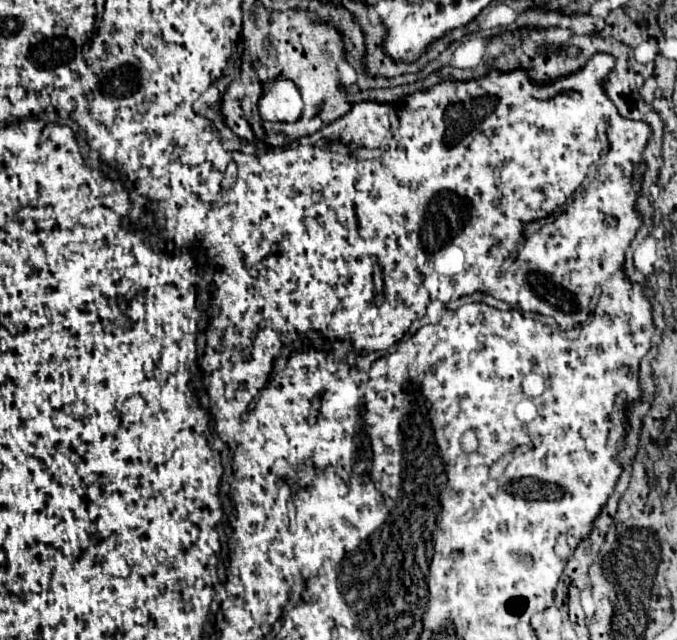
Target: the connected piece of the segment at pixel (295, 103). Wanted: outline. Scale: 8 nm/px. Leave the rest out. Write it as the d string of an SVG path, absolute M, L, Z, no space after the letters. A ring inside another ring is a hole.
M277 80L265 90L259 102L259 114L271 122L295 122L301 116L303 101L298 88L289 80Z

